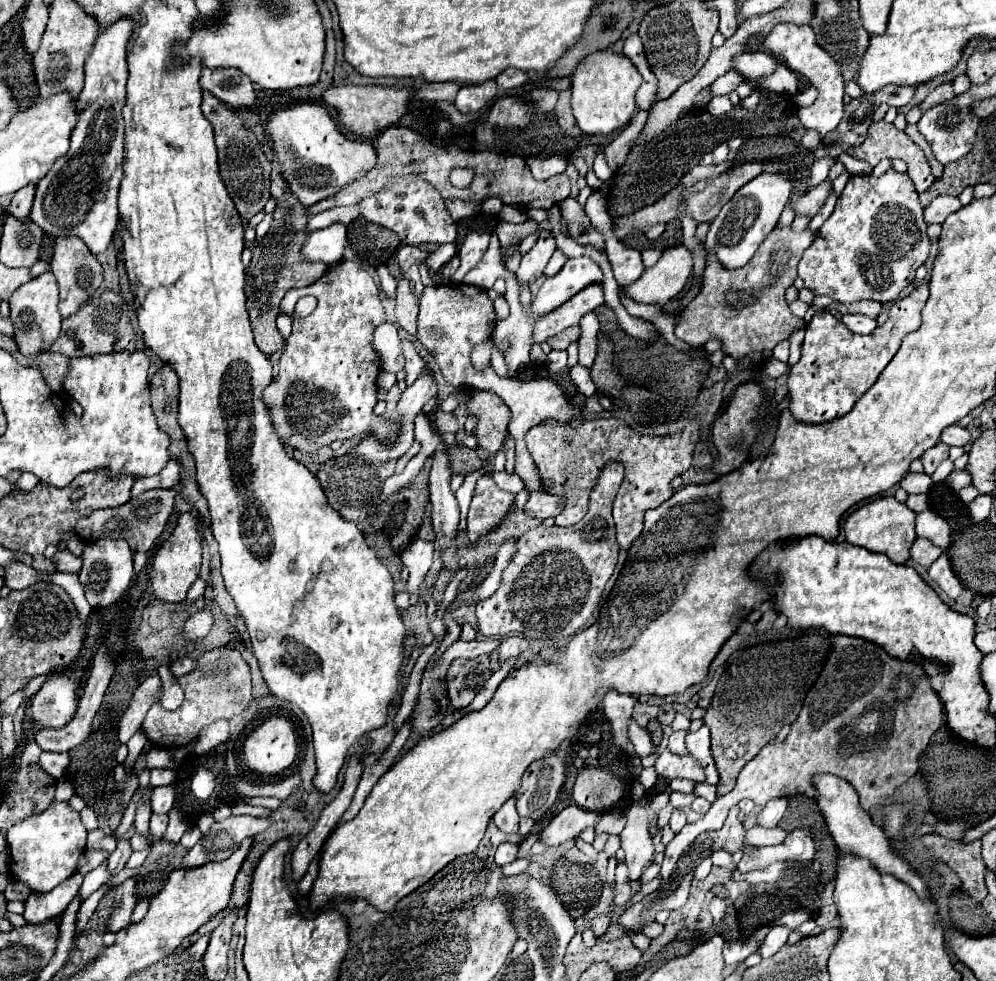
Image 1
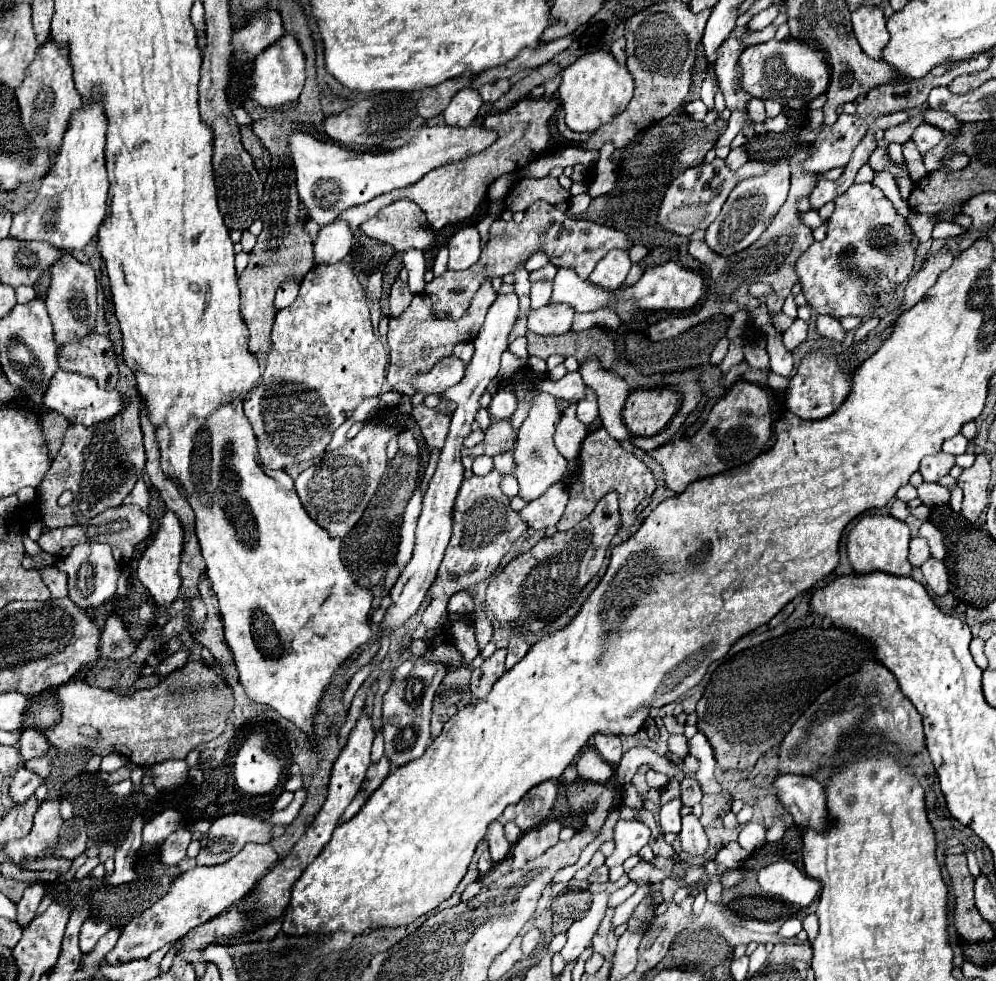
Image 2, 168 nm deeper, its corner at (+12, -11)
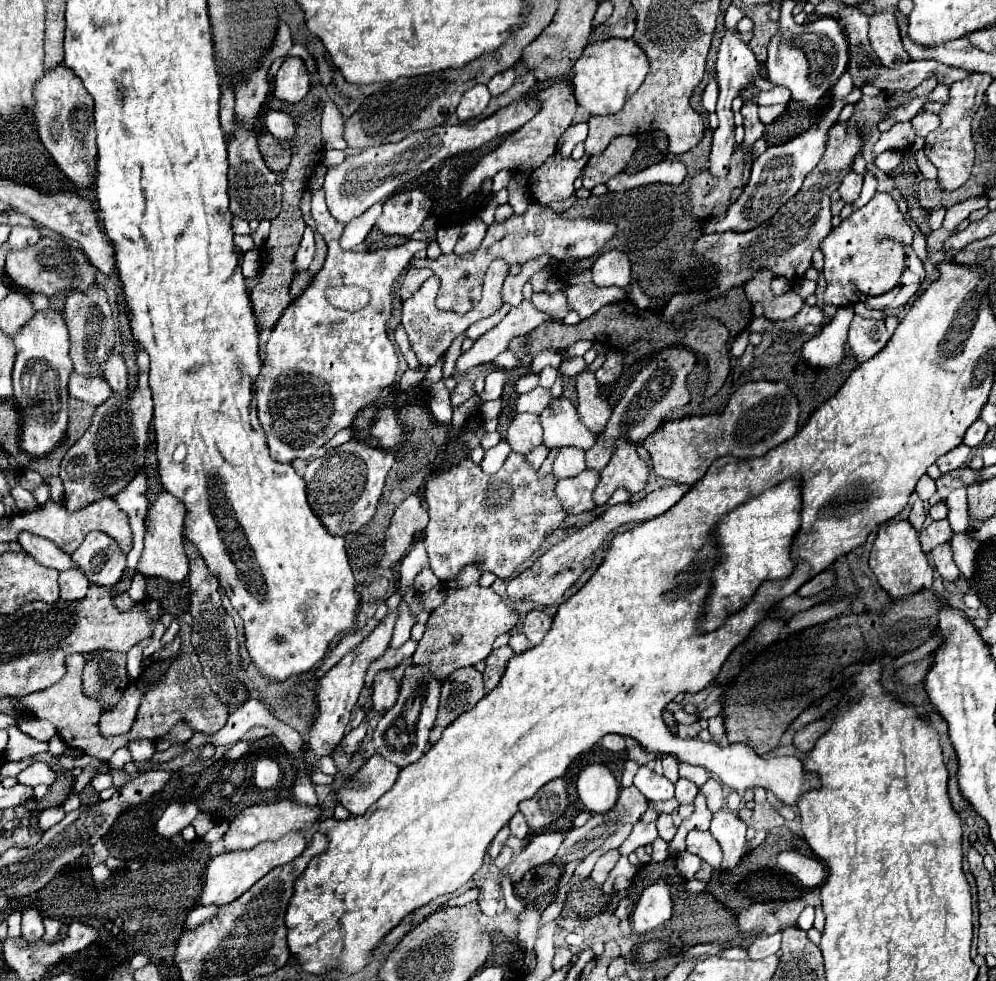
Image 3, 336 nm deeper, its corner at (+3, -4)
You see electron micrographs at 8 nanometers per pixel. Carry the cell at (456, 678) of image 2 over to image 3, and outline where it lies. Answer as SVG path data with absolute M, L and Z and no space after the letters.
M474 666L452 672L452 676L448 676L442 686L440 710L430 730L430 744L440 738L448 724L452 724L460 714L468 712L480 698L484 698L484 694L486 692L482 684L482 674Z

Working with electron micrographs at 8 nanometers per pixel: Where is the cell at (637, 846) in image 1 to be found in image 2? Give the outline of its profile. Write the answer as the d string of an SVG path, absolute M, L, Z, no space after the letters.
M595 893L593 895L593 903L589 907L589 911L585 913L583 919L575 921L569 931L567 931L567 943L565 947L561 949L561 955L565 961L571 961L571 959L577 959L581 955L581 951L585 947L591 945L593 937L597 935L599 931L599 925L605 917L605 911L607 911L607 901L609 901L611 893Z

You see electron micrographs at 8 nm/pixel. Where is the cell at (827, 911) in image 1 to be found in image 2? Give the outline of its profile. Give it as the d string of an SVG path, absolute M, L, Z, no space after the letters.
M809 913L809 915L803 919L803 929L807 931L809 941L813 941L813 939L817 937L817 931L819 931L819 921L817 921L817 915L815 915L815 913Z

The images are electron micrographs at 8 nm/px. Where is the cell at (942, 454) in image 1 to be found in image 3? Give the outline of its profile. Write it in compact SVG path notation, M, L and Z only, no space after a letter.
M960 444L956 450L952 450L952 452L948 452L948 454L944 454L936 464L938 464L938 468L946 474L946 472L952 472L952 470L956 470L956 468L960 468L966 460L968 460L968 456L970 456L970 446L966 446L966 444Z

